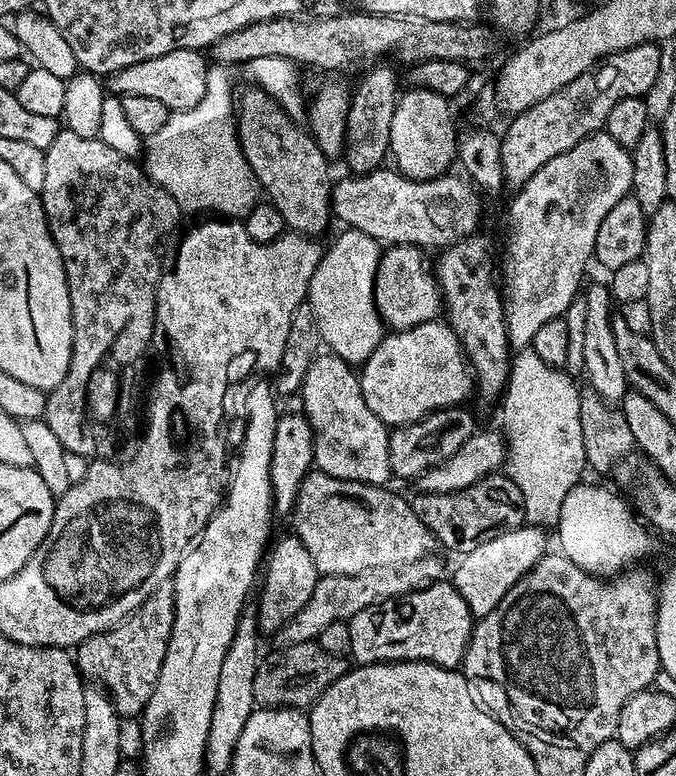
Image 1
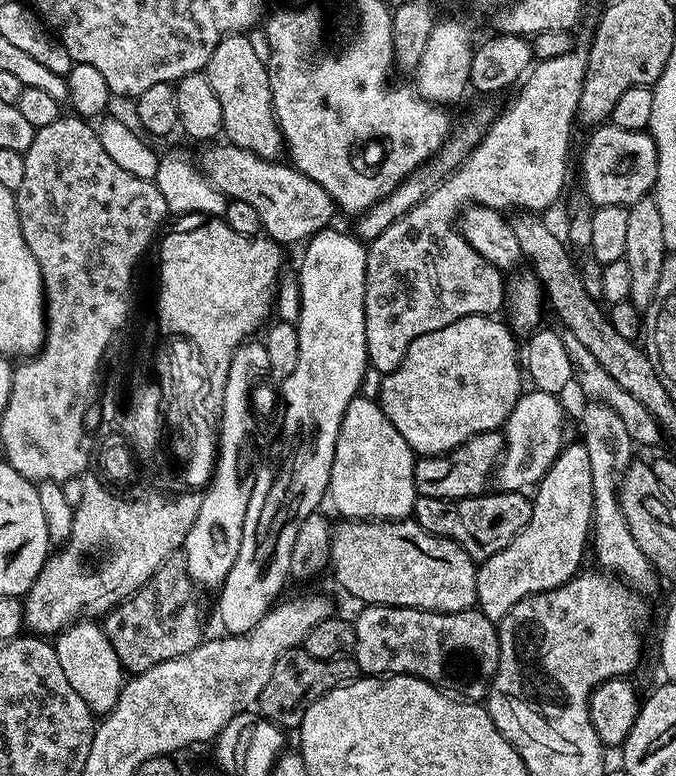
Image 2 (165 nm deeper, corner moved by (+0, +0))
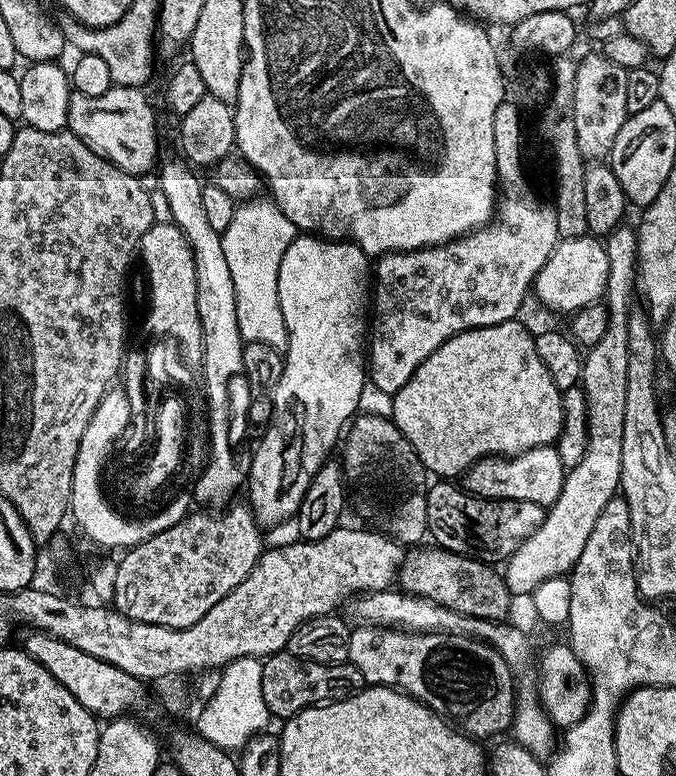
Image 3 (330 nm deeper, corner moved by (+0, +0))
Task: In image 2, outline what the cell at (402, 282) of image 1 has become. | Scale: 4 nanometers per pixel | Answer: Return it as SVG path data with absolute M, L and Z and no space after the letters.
M573 50L571 52L567 52L566 54L562 54L558 58L550 58L549 60L542 60L539 61L525 75L522 81L522 87L519 89L521 90L520 93L517 94L516 97L513 98L512 101L509 102L508 105L504 108L504 113L497 115L495 119L493 119L492 123L488 125L484 137L480 139L479 144L477 144L476 149L469 154L464 161L460 164L460 167L456 169L454 172L448 173L447 176L444 177L443 180L440 181L439 184L436 185L435 188L429 192L426 198L422 198L422 202L418 202L408 211L408 213L403 216L402 218L398 218L394 221L393 224L390 226L386 226L386 230L382 230L382 234L378 234L378 238L374 238L371 242L367 245L368 249L368 261L366 262L366 298L364 299L364 313L366 314L366 350L368 351L368 362L369 365L373 368L377 368L378 371L382 372L383 374L387 374L393 372L397 366L400 365L402 362L402 358L406 354L406 350L410 346L410 342L414 342L414 338L422 338L422 334L430 334L430 330L442 330L442 326L450 326L450 322L458 322L458 318L462 318L463 316L492 316L493 314L499 313L496 312L501 307L502 309L505 307L506 304L506 276L503 276L501 269L497 267L495 264L486 264L483 263L480 259L480 255L478 254L478 250L474 250L470 246L470 242L466 240L466 238L460 233L459 227L454 226L457 223L458 217L463 213L466 206L475 206L477 204L484 204L487 208L495 208L497 212L507 213L509 211L508 208L520 208L516 210L523 210L525 213L528 214L544 214L544 211L547 210L548 207L551 206L552 203L555 202L556 199L560 196L560 191L564 188L564 179L568 176L568 147L572 144L572 123L575 125L578 120L578 113L580 110L580 99L582 98L582 86L584 85L584 79L586 78L586 66L588 65L588 54L587 51L584 50Z

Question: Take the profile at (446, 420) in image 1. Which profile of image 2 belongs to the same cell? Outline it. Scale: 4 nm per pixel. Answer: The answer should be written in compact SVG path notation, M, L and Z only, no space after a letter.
M494 431L478 434L440 456L420 456L414 470L416 491L421 496L443 500L461 500L479 496L489 487L487 484L490 484L490 477L504 449L505 437L499 431Z

